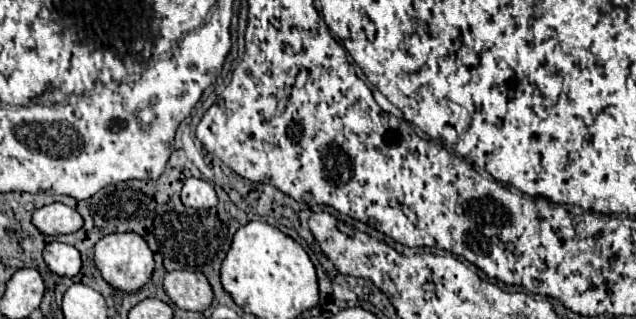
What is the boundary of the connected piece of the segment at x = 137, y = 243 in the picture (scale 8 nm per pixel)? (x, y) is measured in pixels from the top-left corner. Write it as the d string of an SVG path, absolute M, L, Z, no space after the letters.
M114 232L100 238L94 246L94 264L102 278L116 290L126 294L136 294L146 286L154 272L154 254L148 248L146 240L136 232Z

